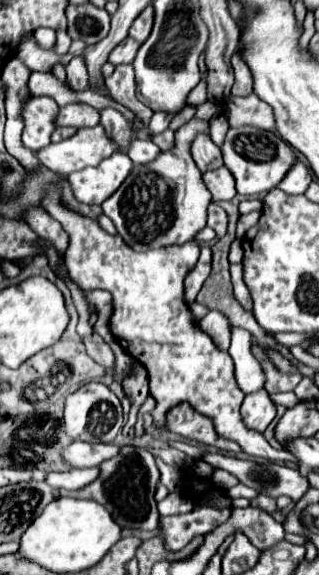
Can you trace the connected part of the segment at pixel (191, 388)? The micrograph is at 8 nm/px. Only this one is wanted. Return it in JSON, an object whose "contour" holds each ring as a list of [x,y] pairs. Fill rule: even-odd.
{"contour":[[[55,192],[43,200],[43,208],[59,220],[69,234],[65,266],[71,280],[83,290],[99,288],[111,292],[113,314],[109,326],[121,348],[149,372],[149,392],[157,400],[157,408],[153,410],[155,424],[165,426],[161,420],[165,420],[169,406],[189,402],[197,412],[213,420],[215,430],[223,438],[235,440],[245,454],[271,462],[295,462],[287,450],[275,450],[261,432],[249,430],[243,424],[239,406],[245,394],[235,382],[233,360],[197,328],[183,300],[183,280],[199,260],[199,244],[189,242],[187,246],[173,246],[171,250],[133,252],[125,246],[123,238],[107,234],[95,220],[63,208]]]}

